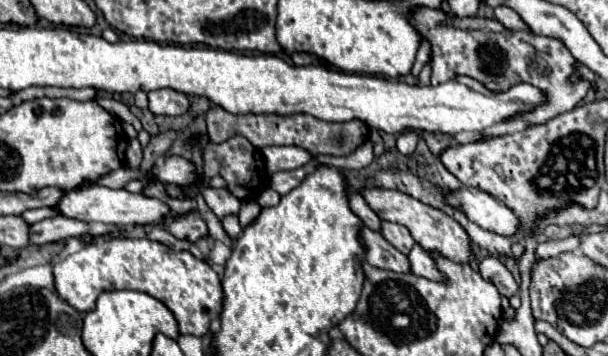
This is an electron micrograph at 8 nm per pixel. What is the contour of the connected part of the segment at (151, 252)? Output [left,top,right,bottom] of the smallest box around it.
[54,238,224,336]

